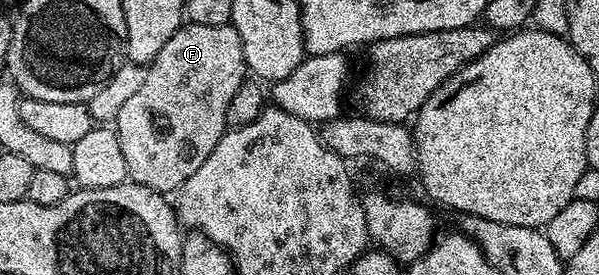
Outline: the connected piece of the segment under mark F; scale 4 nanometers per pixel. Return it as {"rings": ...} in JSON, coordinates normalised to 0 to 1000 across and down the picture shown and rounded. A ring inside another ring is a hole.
{"rings":[[[304,87],[292,131],[272,160],[265,204],[247,229],[237,313],[227,327],[225,349],[219,349],[219,364],[212,364],[212,382],[195,425],[192,469],[205,538],[205,582],[212,582],[215,647],[277,713],[301,691],[314,647],[326,640],[332,596],[352,567],[352,538],[359,538],[359,524],[366,524],[374,495],[379,393],[392,335],[399,335],[411,295],[406,145],[399,145],[399,116],[389,91]]]}

